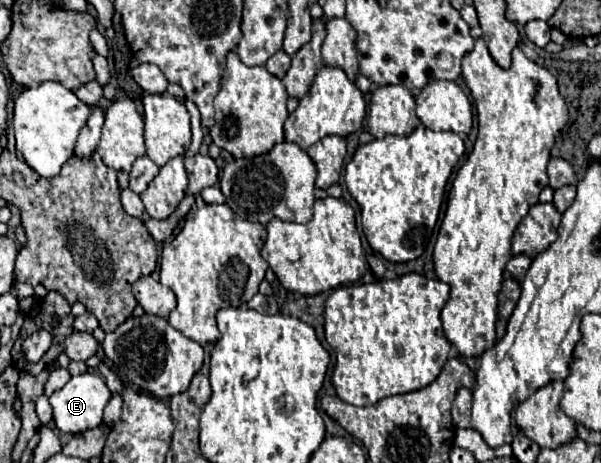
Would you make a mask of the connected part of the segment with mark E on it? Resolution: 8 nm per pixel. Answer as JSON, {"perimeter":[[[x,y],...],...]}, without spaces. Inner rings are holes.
{"perimeter":[[[83,373],[83,375],[77,375],[77,377],[71,377],[69,383],[55,391],[49,401],[51,401],[51,407],[53,407],[53,419],[55,419],[55,425],[61,433],[83,433],[87,429],[95,429],[103,423],[103,409],[105,405],[109,403],[111,399],[111,391],[107,389],[105,381],[95,375],[95,373]]]}

